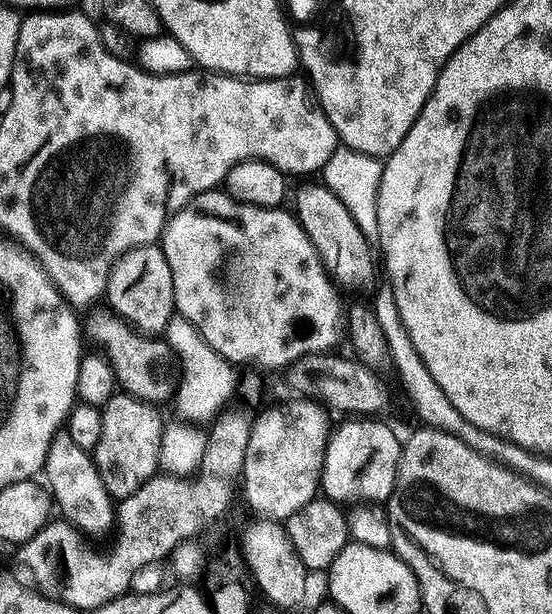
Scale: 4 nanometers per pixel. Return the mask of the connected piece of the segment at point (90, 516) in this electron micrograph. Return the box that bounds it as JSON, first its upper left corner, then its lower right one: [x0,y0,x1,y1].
[43,428,115,534]

